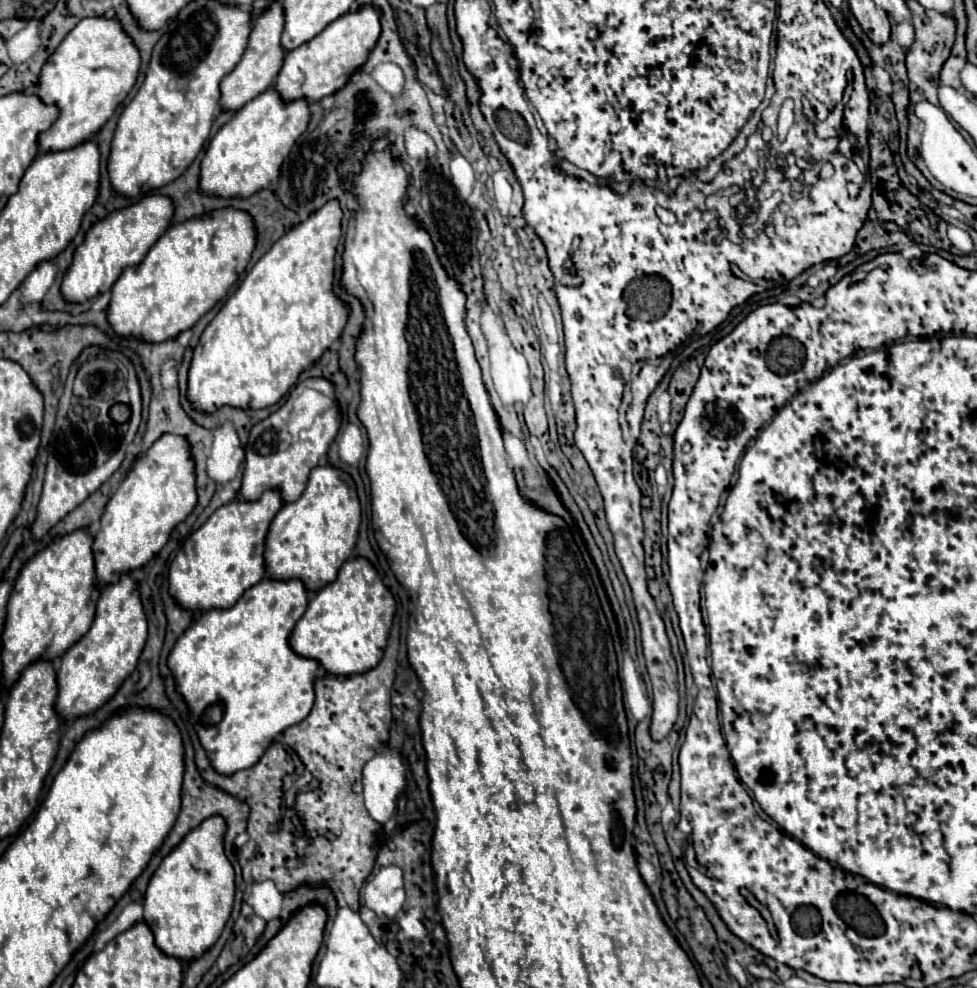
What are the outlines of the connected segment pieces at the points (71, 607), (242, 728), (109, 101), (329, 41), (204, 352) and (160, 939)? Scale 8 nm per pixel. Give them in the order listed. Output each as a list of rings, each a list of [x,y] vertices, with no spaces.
[[[88,528],[74,530],[64,538],[54,538],[20,570],[6,606],[8,614],[2,632],[4,690],[18,680],[30,662],[40,658],[54,660],[88,632],[92,614],[96,614],[96,598],[100,598],[92,544],[94,538]]]
[[[264,576],[232,608],[212,608],[204,612],[176,642],[168,656],[178,692],[192,710],[194,728],[202,746],[220,774],[234,774],[254,766],[266,752],[274,736],[296,722],[302,722],[314,704],[314,676],[318,662],[296,654],[290,646],[290,634],[298,618],[306,612],[310,590],[298,578],[276,580]]]
[[[106,16],[82,18],[74,26],[74,30],[60,42],[56,52],[48,58],[38,80],[38,96],[46,104],[56,104],[60,110],[58,120],[46,132],[40,134],[38,138],[40,148],[46,152],[68,150],[82,144],[90,136],[94,136],[106,124],[106,120],[114,114],[120,102],[128,96],[128,92],[136,84],[138,70],[140,70],[140,52],[136,50],[136,44],[132,42],[132,38],[124,34],[124,26],[120,26],[118,18],[106,18]]]
[[[362,6],[354,12],[348,12],[338,20],[334,20],[332,24],[328,24],[316,38],[286,54],[284,66],[276,78],[274,88],[278,90],[284,102],[302,96],[308,98],[310,102],[322,100],[324,96],[340,90],[350,80],[350,76],[368,60],[378,38],[380,38],[380,10],[376,10],[376,6]]]
[[[336,198],[288,230],[246,274],[236,292],[226,300],[216,318],[206,326],[194,350],[188,372],[188,398],[196,408],[214,412],[222,404],[240,408],[266,408],[276,404],[298,380],[300,372],[340,338],[350,304],[334,294],[334,254],[342,236],[342,208]]]
[[[210,816],[192,828],[160,862],[144,896],[144,922],[152,928],[156,946],[180,960],[202,956],[220,936],[234,904],[234,868],[224,854],[224,818]]]

